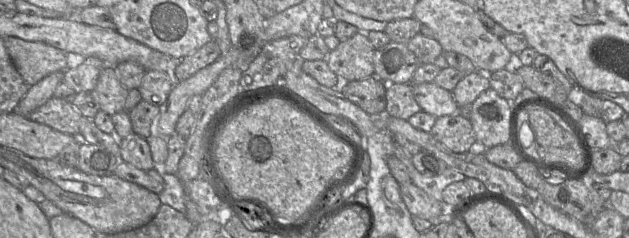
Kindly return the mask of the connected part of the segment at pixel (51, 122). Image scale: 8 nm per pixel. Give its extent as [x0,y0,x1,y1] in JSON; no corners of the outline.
[28,99,82,138]

